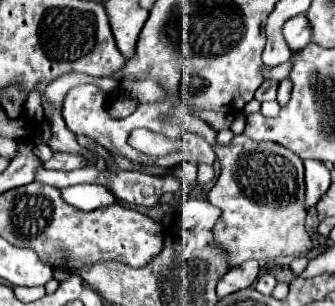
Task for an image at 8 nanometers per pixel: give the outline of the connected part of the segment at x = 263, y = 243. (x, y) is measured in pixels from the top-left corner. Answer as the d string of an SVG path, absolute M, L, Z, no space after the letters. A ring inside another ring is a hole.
M190 120L186 130L202 134L214 146L216 158L222 166L208 200L222 210L222 218L214 226L214 240L228 254L230 266L238 266L250 258L268 262L276 258L302 256L312 250L312 240L304 230L308 214L304 208L304 166L294 152L274 142L252 142L244 134L232 138L224 148L216 146L216 132L202 120Z

